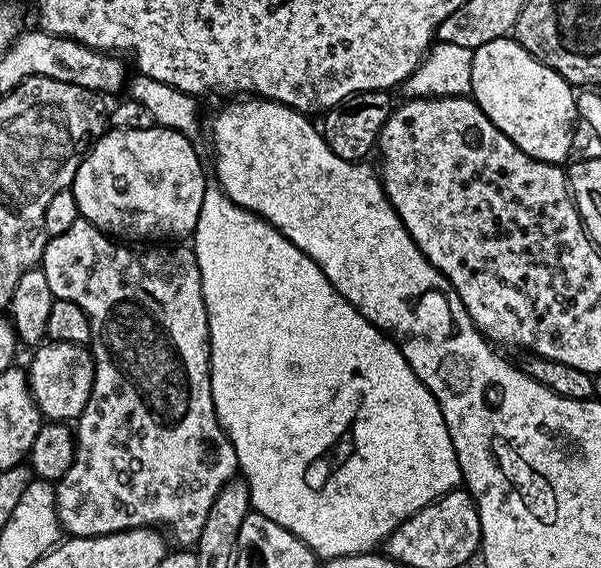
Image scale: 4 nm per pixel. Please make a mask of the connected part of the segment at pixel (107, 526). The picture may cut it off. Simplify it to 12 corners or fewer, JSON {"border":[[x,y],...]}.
{"border":[[80,219],[93,391],[60,530],[198,542],[239,469],[194,248]]}

